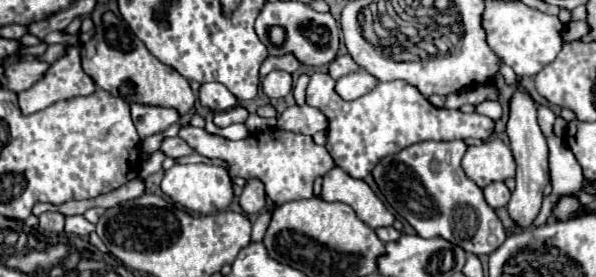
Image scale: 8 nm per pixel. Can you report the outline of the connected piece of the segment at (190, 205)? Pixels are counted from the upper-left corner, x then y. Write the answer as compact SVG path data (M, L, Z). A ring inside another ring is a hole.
M197 163L197 165L173 165L169 171L165 171L163 181L161 181L161 191L171 197L175 203L183 205L189 211L197 213L217 213L229 207L233 201L233 187L227 171L219 165L207 165L207 163Z

